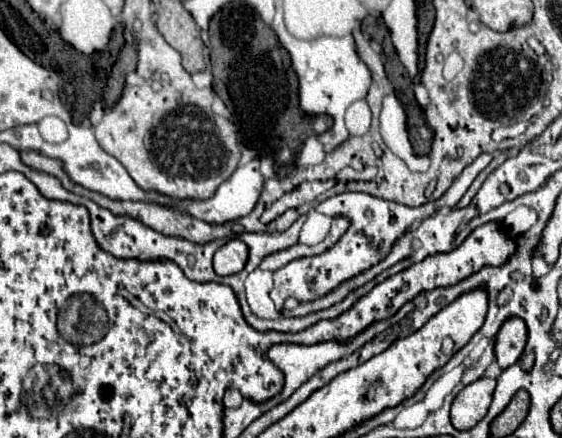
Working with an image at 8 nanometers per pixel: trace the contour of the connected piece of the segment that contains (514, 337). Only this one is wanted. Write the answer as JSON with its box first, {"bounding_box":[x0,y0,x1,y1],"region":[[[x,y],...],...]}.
{"bounding_box":[495,319,527,369],"region":[[[508,319],[503,323],[495,345],[497,363],[501,365],[501,369],[517,363],[525,347],[525,339],[527,339],[527,331],[521,319]]]}

